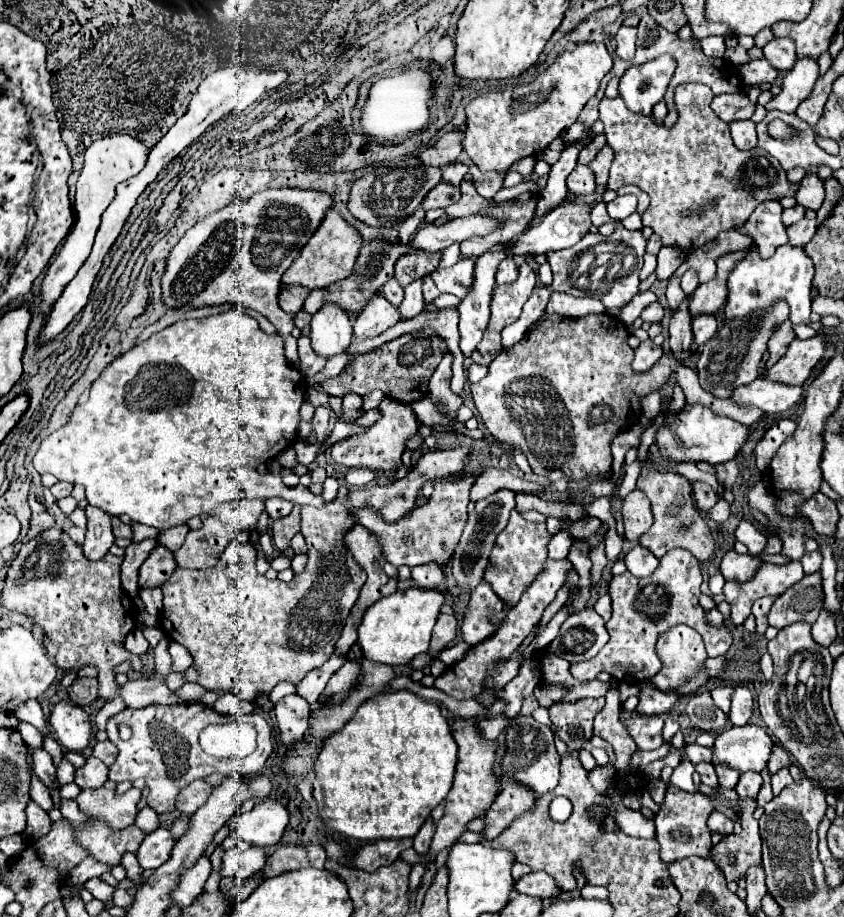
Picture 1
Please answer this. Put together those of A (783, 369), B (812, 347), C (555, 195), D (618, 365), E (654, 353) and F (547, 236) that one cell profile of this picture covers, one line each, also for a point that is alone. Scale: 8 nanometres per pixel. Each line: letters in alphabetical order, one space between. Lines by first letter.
A B
C
D
E
F

